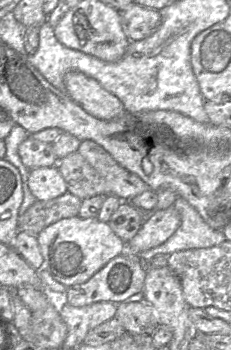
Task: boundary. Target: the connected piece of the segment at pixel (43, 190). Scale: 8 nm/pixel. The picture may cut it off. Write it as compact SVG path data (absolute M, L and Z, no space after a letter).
M56 166L29 171L28 187L39 201L48 201L68 192L66 182Z

